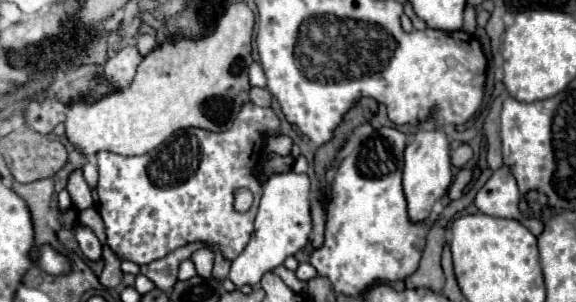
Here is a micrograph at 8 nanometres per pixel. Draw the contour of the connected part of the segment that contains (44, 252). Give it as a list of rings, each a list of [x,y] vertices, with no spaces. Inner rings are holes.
[[[42,247],[40,249],[40,259],[38,259],[38,267],[50,275],[60,275],[60,273],[68,273],[70,271],[70,263],[66,257],[58,255],[52,247]]]

